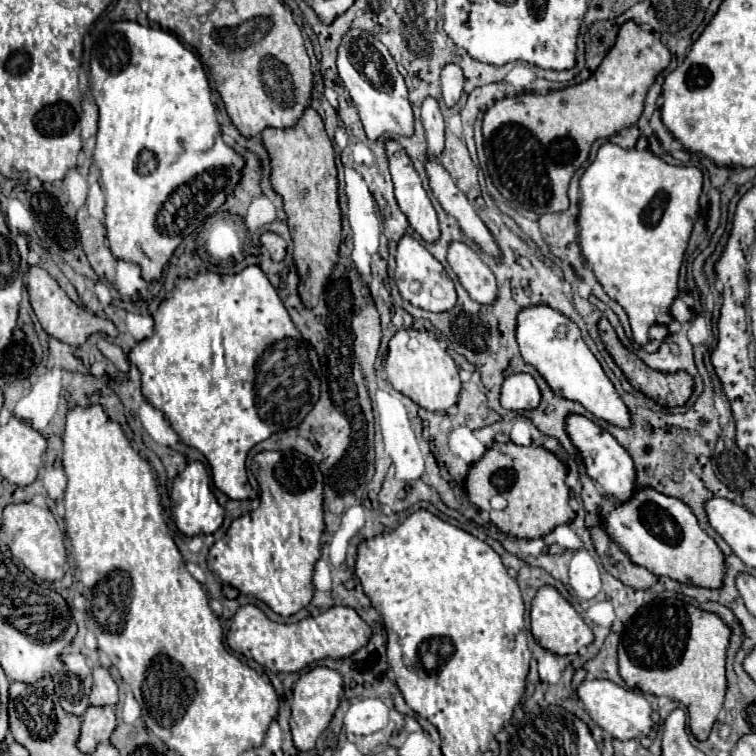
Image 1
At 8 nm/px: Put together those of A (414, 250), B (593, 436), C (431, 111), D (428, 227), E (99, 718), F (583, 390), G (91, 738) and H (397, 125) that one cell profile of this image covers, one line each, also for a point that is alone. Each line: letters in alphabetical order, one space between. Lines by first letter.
A
B
C
D
E G
F
H

